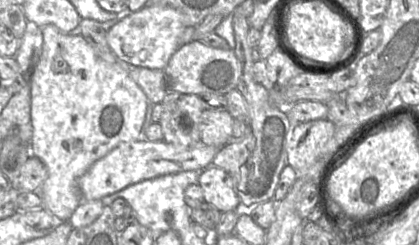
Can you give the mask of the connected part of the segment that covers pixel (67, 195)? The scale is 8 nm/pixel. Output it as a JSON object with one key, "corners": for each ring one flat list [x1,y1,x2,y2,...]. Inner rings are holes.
{"corners":[[53,24,40,28,42,52,30,76,32,122,30,152,44,162,48,171,47,178,39,190,43,207,57,221,68,221,82,202,78,180,90,166,121,142,145,138,142,126,148,98,126,69,118,63,108,63,100,59,81,34,64,33]]}

